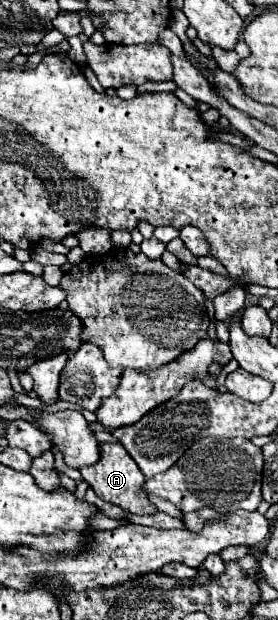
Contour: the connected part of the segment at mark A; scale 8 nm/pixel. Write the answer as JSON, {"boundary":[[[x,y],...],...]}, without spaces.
{"boundary":[[[104,443],[102,445],[102,455],[100,461],[96,465],[88,465],[84,469],[80,469],[84,481],[94,489],[94,493],[112,505],[118,505],[120,509],[128,511],[128,513],[136,513],[136,515],[154,515],[156,507],[148,501],[148,495],[144,491],[144,481],[146,477],[140,473],[138,465],[132,461],[132,457],[128,457],[124,445],[120,443]]]}

